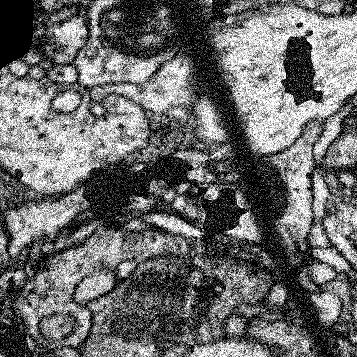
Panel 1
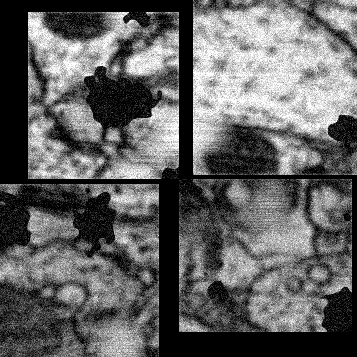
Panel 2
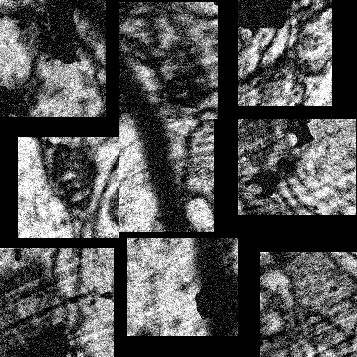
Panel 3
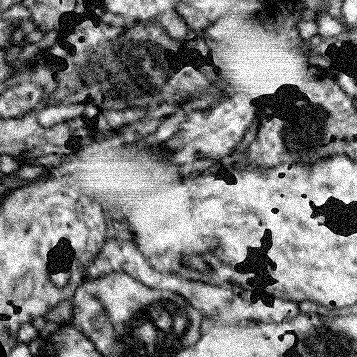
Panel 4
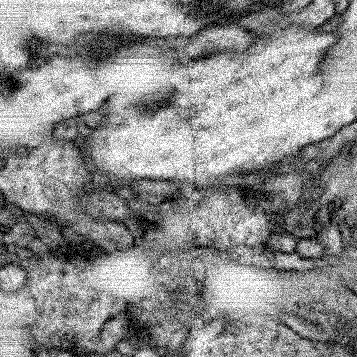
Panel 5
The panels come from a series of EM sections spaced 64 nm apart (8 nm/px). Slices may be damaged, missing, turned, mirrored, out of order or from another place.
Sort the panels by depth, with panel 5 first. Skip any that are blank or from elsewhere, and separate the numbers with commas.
5, 3, 4, 1, 2

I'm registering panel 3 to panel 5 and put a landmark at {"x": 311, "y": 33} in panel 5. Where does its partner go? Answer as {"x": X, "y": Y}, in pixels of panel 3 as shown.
{"x": 95, "y": 355}

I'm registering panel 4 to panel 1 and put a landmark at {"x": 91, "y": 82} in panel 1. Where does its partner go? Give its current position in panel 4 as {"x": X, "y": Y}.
{"x": 85, "y": 292}

